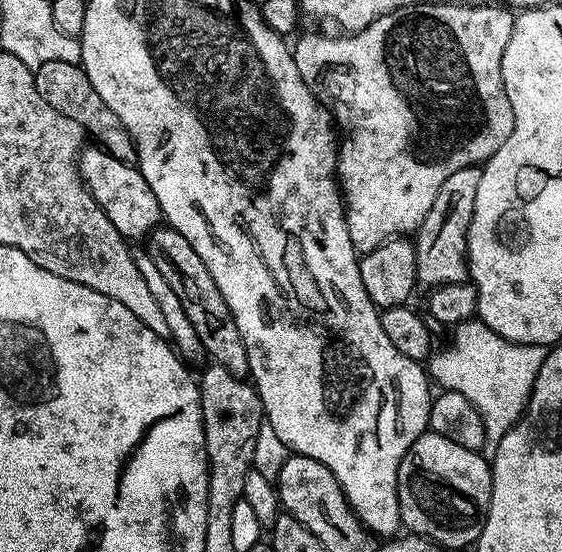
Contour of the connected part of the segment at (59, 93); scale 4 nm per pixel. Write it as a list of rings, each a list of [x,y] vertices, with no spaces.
[[[51,61],[36,69],[35,85],[41,94],[41,98],[53,110],[65,114],[73,123],[79,125],[84,133],[88,132],[92,136],[94,143],[103,148],[113,158],[117,158],[126,164],[135,164],[137,157],[135,154],[135,144],[131,141],[131,136],[119,125],[119,120],[101,102],[101,94],[93,90],[93,82],[84,74],[82,67],[78,63],[69,61]]]

